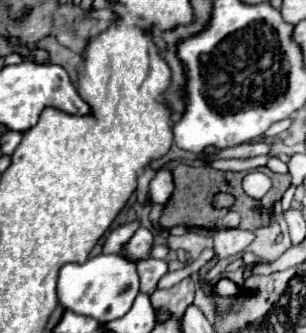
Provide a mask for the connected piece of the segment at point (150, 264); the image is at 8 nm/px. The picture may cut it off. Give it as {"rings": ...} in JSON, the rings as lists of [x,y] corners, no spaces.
{"rings":[[[142,259],[138,261],[138,275],[140,275],[140,291],[142,293],[154,293],[158,281],[162,275],[168,273],[168,263],[164,259]]]}

